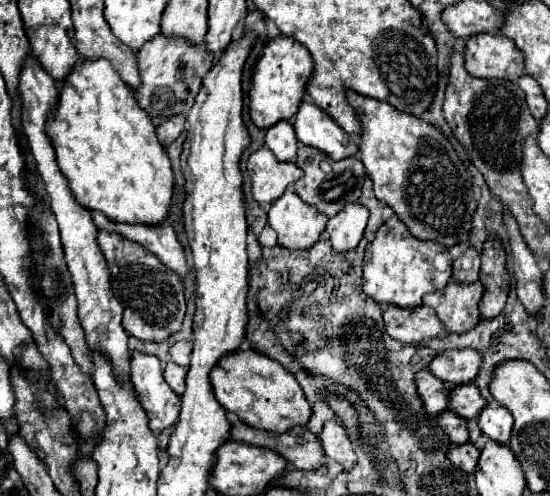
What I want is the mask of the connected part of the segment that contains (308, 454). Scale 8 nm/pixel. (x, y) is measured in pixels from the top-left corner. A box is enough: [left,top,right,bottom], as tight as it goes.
[230,421,328,471]

